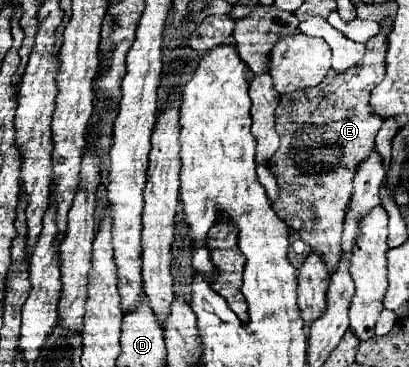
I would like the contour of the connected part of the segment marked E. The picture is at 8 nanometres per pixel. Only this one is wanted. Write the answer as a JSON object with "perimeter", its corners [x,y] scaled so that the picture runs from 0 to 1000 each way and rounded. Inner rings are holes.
{"perimeter":[[[941,57],[932,63],[936,90],[912,101],[897,117],[897,144],[892,161],[883,161],[883,172],[873,172],[873,183],[858,183],[844,199],[824,199],[824,193],[804,193],[804,204],[790,215],[790,226],[780,226],[775,237],[746,243],[746,248],[721,248],[707,259],[687,264],[687,281],[736,281],[731,297],[721,302],[721,313],[702,308],[702,297],[692,286],[677,292],[672,308],[672,346],[677,362],[687,373],[687,401],[677,406],[677,417],[658,433],[658,455],[677,482],[677,504],[682,504],[682,537],[663,553],[667,575],[716,624],[731,635],[731,646],[760,668],[765,678],[785,684],[785,700],[795,706],[795,717],[804,717],[804,744],[814,738],[814,728],[824,722],[824,706],[834,695],[829,684],[829,662],[834,662],[834,619],[839,619],[839,591],[844,591],[844,553],[853,548],[858,531],[858,499],[863,499],[863,466],[873,455],[873,444],[883,433],[892,433],[892,422],[912,406],[917,395],[917,368],[936,335],[932,313],[917,313],[907,302],[907,248],[917,232],[932,226],[936,204],[941,204],[941,139],[946,139],[946,95],[961,74],[961,57]],[[834,428],[858,428],[858,450],[834,450]]]}

